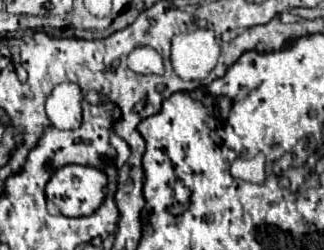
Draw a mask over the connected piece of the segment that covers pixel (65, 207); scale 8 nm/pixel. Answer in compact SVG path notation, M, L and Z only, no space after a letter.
M65 165L49 179L45 193L67 217L95 213L105 199L107 175L95 167Z

